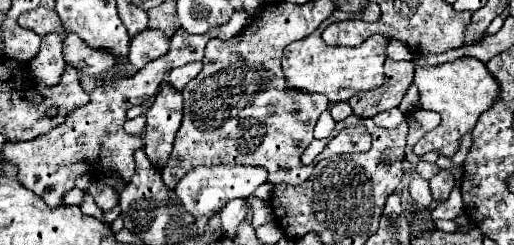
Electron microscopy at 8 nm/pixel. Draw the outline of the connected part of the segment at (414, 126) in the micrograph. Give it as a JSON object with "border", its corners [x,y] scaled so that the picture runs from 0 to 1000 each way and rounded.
{"border":[[[813,441],[813,449],[805,449],[802,465],[790,473],[790,498],[794,498],[794,514],[798,514],[798,531],[794,531],[794,596],[790,596],[790,653],[794,653],[798,669],[813,669],[817,653],[848,661],[848,645],[852,645],[848,620],[837,620],[837,629],[829,629],[829,637],[805,637],[802,604],[805,604],[805,588],[809,588],[833,531],[844,531],[844,522],[856,506],[856,473],[852,473],[848,457],[833,457],[833,449]]]}

